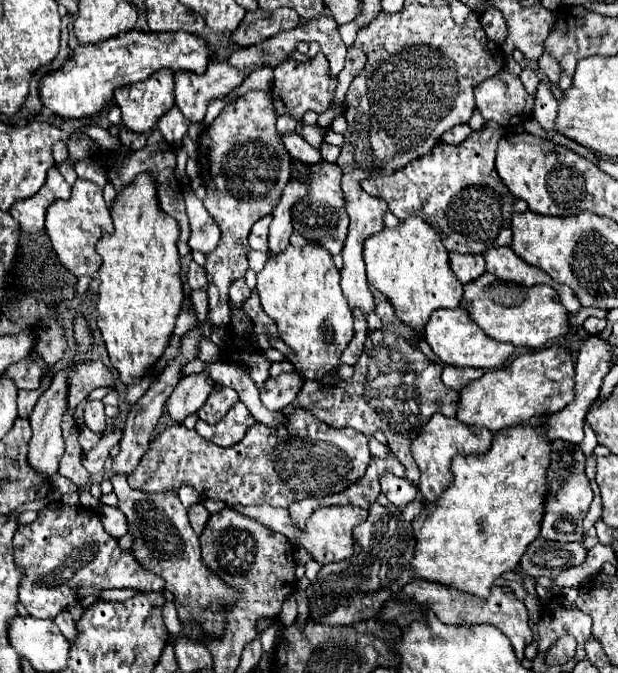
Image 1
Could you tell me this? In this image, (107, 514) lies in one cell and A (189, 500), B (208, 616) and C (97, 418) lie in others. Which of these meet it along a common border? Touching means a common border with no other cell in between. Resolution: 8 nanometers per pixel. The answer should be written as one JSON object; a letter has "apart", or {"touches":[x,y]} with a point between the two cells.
{"A":"apart","B":{"touches":[125,517]},"C":"apart"}

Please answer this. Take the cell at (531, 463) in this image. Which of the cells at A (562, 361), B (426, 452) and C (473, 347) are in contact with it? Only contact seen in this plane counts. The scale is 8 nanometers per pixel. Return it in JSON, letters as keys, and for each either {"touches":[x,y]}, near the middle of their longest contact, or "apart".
{"A":{"touches":[510,426]},"B":{"touches":[453,472]},"C":"apart"}

